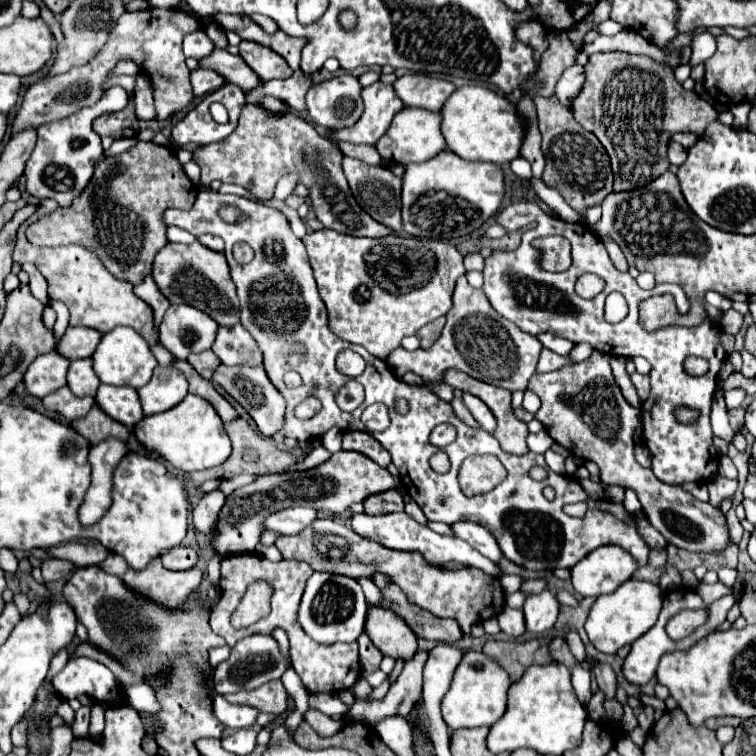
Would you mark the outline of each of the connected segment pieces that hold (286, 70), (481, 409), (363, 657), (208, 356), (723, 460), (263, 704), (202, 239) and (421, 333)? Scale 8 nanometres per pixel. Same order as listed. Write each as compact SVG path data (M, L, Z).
M242 40L240 42L240 56L264 82L274 80L274 78L288 78L292 74L290 66L286 64L286 60L280 54L276 54L274 50L266 48L258 42Z
M464 394L464 402L466 402L468 410L474 414L474 418L478 420L478 424L492 434L494 428L496 428L496 418L494 418L494 414L488 410L488 406L486 406L478 396L474 396L474 394Z
M362 634L358 638L358 646L360 646L360 666L364 668L366 674L376 672L380 668L380 660L382 660L382 652L370 642L370 638L366 634Z
M204 350L204 352L200 352L200 354L190 354L190 356L188 356L188 362L190 362L192 368L194 368L202 378L206 378L206 380L210 380L214 368L220 364L218 358L216 358L216 354L214 354L212 350Z
M727 455L719 458L718 474L729 479L736 479L738 477L738 471Z
M272 680L262 684L260 688L246 692L246 698L242 698L242 704L252 706L260 712L282 714L286 710L286 690L280 680Z
M210 234L198 236L198 242L204 244L206 248L214 250L214 252L224 252L224 242L222 242L222 238L218 238L218 236L210 236Z
M442 316L442 318L436 318L436 320L428 322L426 326L422 326L422 328L416 332L416 338L420 340L420 346L422 346L422 348L430 348L430 346L436 342L436 338L440 336L440 332L442 332L442 328L444 328L444 322L446 322L444 316Z

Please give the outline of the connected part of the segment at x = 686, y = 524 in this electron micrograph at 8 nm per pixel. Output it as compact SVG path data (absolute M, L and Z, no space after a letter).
M594 350L592 356L584 362L570 364L570 366L564 366L556 372L548 372L548 374L534 374L528 388L532 388L542 402L540 410L536 412L536 420L540 420L544 424L544 430L550 434L550 438L554 442L558 442L560 446L564 446L568 452L572 452L572 456L578 456L580 460L596 462L600 468L600 478L606 484L618 484L622 488L634 488L650 524L670 544L684 548L684 550L690 550L690 552L722 552L726 548L728 526L726 526L726 518L722 512L718 512L708 502L696 500L692 494L688 494L680 486L670 486L670 484L660 482L650 468L642 468L636 462L636 458L634 458L634 430L640 424L640 410L630 406L626 402L626 398L622 396L620 386L616 384L612 370L610 370L610 356L608 354Z

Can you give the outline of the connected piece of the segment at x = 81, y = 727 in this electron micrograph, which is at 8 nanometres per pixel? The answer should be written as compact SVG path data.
M82 706L76 716L74 716L74 722L72 722L72 732L76 738L90 738L90 732L88 732L88 726L90 726L90 706Z

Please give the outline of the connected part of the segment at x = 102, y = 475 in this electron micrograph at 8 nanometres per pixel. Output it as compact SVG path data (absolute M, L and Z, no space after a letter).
M106 440L90 448L90 466L92 466L92 484L84 496L84 502L78 510L78 520L82 526L96 524L112 506L112 476L118 462L126 456L126 442Z

